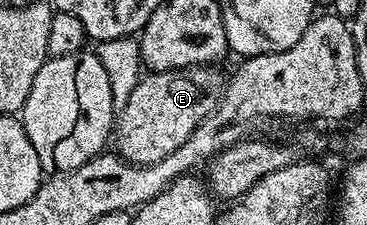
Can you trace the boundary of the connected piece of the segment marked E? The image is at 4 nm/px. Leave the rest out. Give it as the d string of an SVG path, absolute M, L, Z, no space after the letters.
M198 65L195 69L171 69L169 73L152 71L141 76L140 82L126 102L125 109L118 113L118 120L114 125L115 152L132 165L153 165L166 159L166 155L170 155L178 147L182 147L182 143L190 139L198 123L202 123L202 119L213 113L220 103L220 98L224 96L226 77L218 70L219 68L211 65Z

